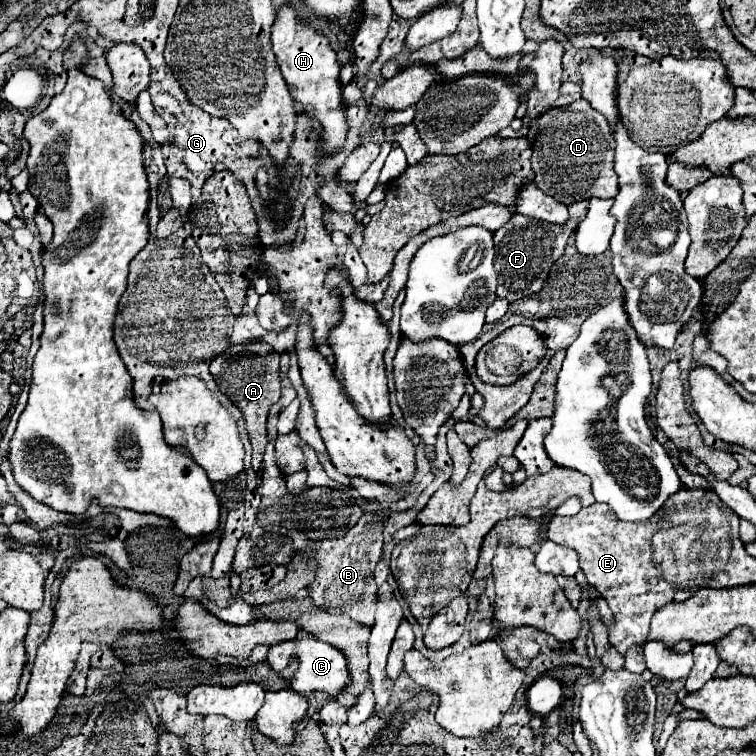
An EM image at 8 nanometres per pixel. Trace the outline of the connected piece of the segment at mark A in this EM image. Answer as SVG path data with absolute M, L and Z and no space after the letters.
M263 341L255 343L243 343L243 345L229 345L225 353L217 355L209 365L211 375L217 381L217 387L221 393L225 393L243 413L245 417L245 429L253 447L253 469L259 471L263 461L263 451L267 443L267 431L265 431L265 419L269 413L269 407L279 399L281 395L281 383L279 383L279 353L271 349L271 345Z

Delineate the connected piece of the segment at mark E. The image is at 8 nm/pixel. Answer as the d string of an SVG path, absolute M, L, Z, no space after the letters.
M603 503L581 507L573 517L553 517L547 529L547 539L579 553L579 563L589 585L593 585L611 607L615 623L609 627L609 643L615 645L621 655L629 647L647 641L651 615L655 609L671 603L675 593L675 585L667 585L667 581L655 573L655 565L651 565L651 529L655 529L655 517L645 523L625 523Z

